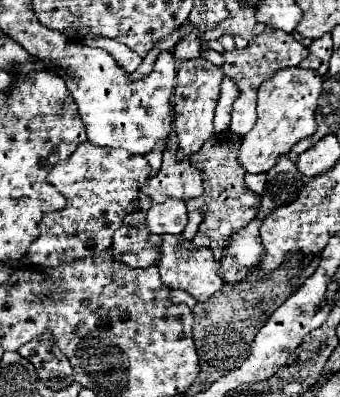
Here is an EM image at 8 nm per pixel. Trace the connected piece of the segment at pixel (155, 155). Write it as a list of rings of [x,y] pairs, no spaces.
[[[161,141],[161,143],[157,143],[149,153],[145,153],[145,159],[147,159],[147,161],[149,161],[149,165],[151,165],[151,175],[149,175],[149,177],[155,177],[155,175],[159,173],[163,151],[165,151],[165,143]]]

